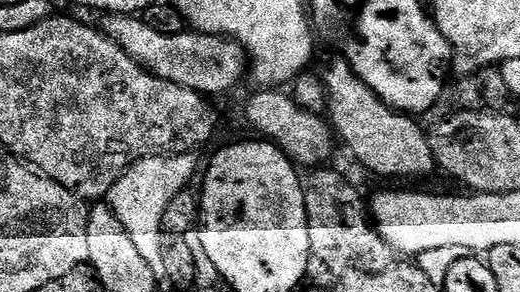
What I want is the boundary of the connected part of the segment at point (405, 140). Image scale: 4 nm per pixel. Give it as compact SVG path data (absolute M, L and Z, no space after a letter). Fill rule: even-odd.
M338 60L325 72L326 87L330 104L335 109L334 124L338 136L342 140L344 137L351 144L356 159L365 168L372 169L383 177L423 177L437 169L437 156L432 142L415 122L418 120L392 109L356 74L350 61Z

